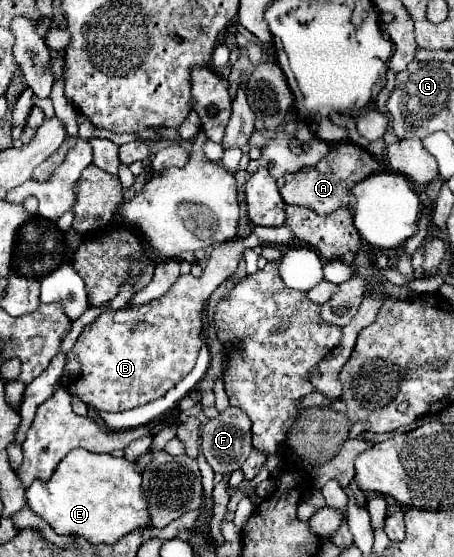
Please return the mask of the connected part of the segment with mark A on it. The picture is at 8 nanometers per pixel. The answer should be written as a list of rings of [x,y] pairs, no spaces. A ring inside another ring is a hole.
[[[338,143],[330,151],[330,155],[324,157],[316,167],[308,167],[298,173],[286,175],[280,193],[282,199],[290,205],[304,205],[312,207],[318,213],[328,213],[340,205],[348,205],[350,189],[376,171],[380,171],[380,161],[372,157],[364,147],[358,147],[354,143]]]

